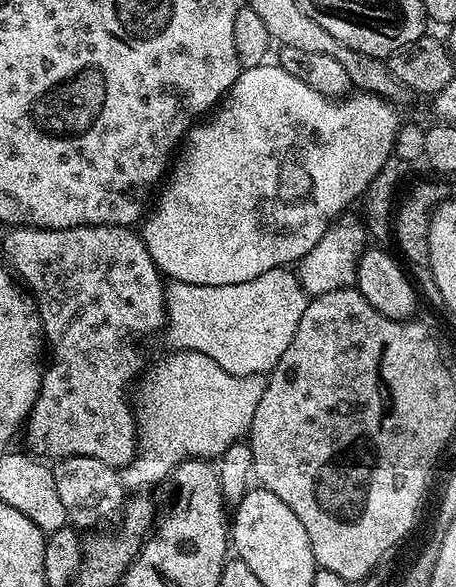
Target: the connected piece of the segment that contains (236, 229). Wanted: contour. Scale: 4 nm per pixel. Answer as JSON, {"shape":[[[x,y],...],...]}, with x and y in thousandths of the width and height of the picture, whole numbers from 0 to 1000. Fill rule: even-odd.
{"shape":[[[588,104],[561,114],[535,114],[524,123],[520,138],[511,138],[485,174],[447,201],[430,208],[410,225],[399,245],[401,266],[393,271],[393,284],[377,283],[371,303],[355,320],[357,334],[322,371],[309,380],[314,414],[327,424],[327,438],[346,451],[351,463],[368,477],[423,486],[520,486],[529,479],[555,479],[555,472],[572,472],[572,465],[590,465],[601,455],[629,455],[654,450],[658,441],[704,411],[704,404],[724,390],[728,376],[746,371],[770,344],[785,341],[796,324],[827,302],[827,295],[862,264],[866,235],[879,215],[877,184],[868,177],[838,169],[831,162],[770,158],[748,169],[724,169],[669,145],[651,131],[625,124],[625,118]]]}

